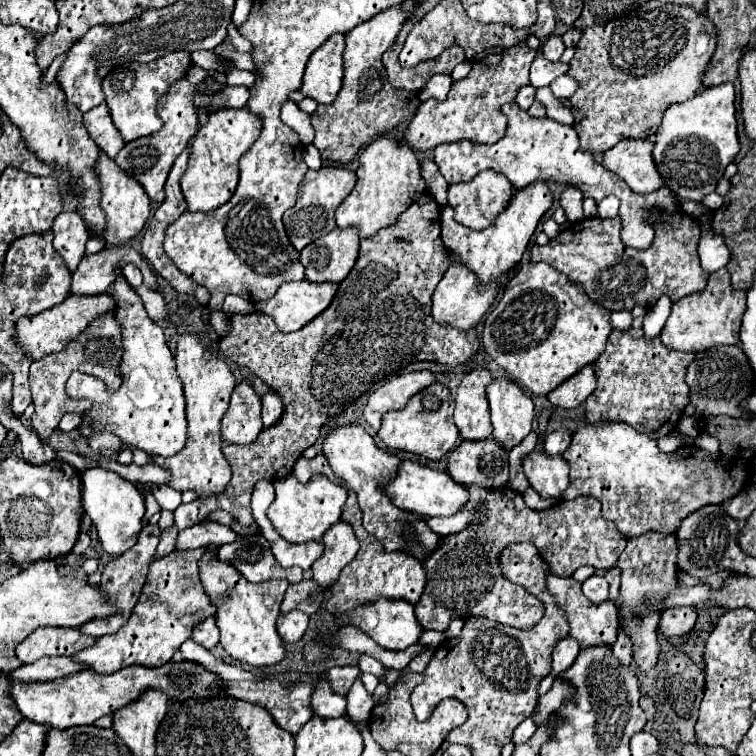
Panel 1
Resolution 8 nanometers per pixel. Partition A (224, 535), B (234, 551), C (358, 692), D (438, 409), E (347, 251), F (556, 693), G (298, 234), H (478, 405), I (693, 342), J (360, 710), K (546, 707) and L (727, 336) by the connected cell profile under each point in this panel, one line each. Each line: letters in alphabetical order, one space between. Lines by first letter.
A
B
C J
D
E
F K
G
H
I L

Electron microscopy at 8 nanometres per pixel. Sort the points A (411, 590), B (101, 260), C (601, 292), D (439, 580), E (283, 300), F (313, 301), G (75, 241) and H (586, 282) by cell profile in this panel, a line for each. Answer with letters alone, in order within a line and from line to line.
A
B
C H
D
E F
G

